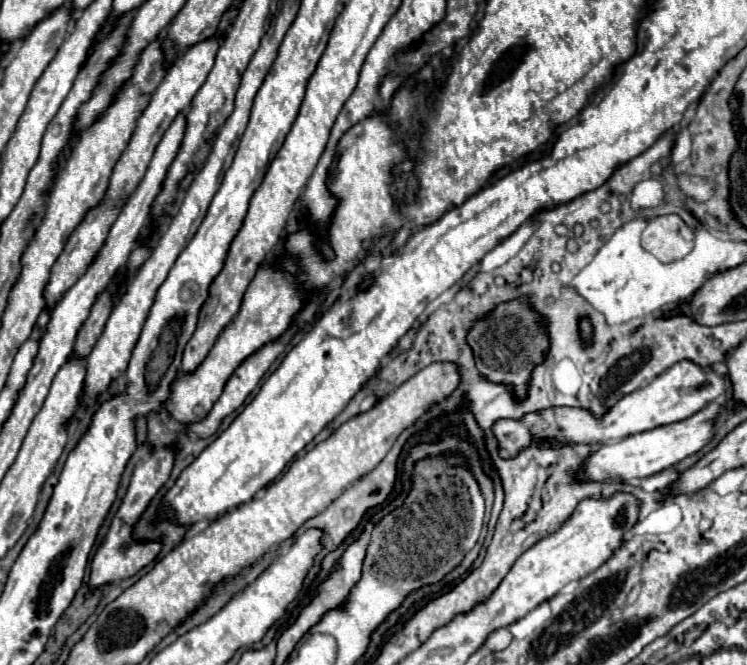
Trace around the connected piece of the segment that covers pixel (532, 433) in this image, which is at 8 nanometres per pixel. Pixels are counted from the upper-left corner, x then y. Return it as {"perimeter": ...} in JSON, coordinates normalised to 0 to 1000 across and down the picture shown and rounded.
{"perimeter":[[[906,544],[898,550],[890,562],[880,565],[874,574],[863,577],[861,583],[834,595],[829,605],[823,605],[818,614],[807,620],[805,629],[797,629],[791,617],[786,614],[762,614],[762,611],[740,611],[730,614],[724,620],[703,623],[697,632],[671,629],[660,638],[660,653],[668,665],[668,686],[671,689],[687,689],[697,677],[703,677],[714,662],[722,668],[732,665],[738,674],[751,674],[756,668],[797,668],[797,665],[823,665],[831,659],[839,659],[845,653],[855,653],[863,647],[874,647],[880,641],[909,635],[912,629],[922,629],[922,623],[930,623],[971,589],[971,571],[960,562],[949,559],[944,562],[944,553],[928,550],[928,544]]]}

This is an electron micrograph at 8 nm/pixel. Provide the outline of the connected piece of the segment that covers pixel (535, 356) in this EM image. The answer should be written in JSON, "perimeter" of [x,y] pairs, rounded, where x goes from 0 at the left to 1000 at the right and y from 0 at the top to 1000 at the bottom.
{"perimeter":[[[687,451],[668,457],[655,478],[639,481],[625,505],[628,520],[633,523],[639,553],[647,565],[665,577],[687,577],[692,598],[705,595],[708,562],[716,547],[724,547],[735,529],[735,508],[730,508],[730,490],[722,472],[705,460],[703,451]]]}

